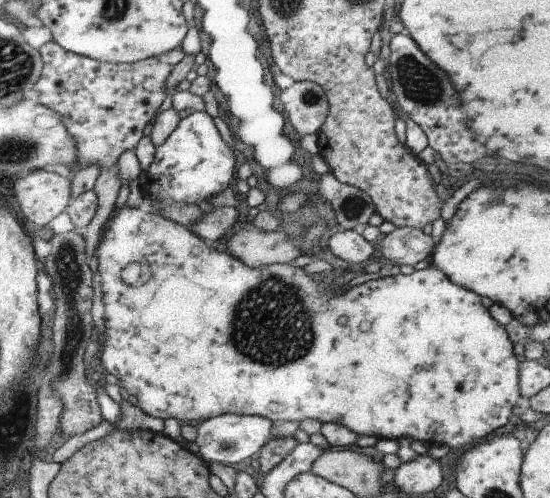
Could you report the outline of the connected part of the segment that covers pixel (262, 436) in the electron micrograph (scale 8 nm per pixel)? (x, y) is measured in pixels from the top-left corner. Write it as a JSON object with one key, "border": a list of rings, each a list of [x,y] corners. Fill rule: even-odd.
{"border":[[[227,413],[204,420],[197,426],[196,443],[202,452],[201,458],[211,463],[239,464],[257,452],[272,439],[274,434],[273,422],[261,415],[242,415]]]}

